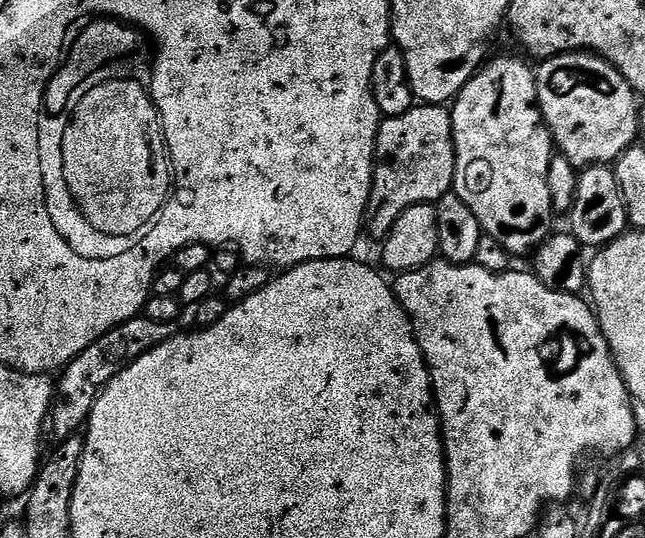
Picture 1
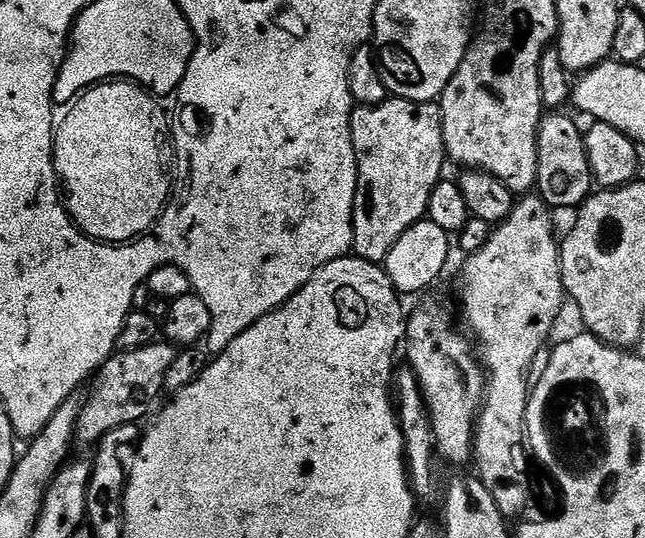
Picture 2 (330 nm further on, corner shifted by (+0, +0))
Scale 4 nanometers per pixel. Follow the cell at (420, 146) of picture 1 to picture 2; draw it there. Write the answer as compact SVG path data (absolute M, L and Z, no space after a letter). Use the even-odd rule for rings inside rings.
M389 98L384 103L375 106L356 106L352 109L352 141L356 151L356 201L352 211L352 252L372 264L383 265L384 259L390 254L390 250L394 250L394 242L398 242L398 238L402 238L402 234L406 234L406 230L410 230L410 226L414 226L419 220L425 219L430 194L436 183L445 175L444 115L440 112L439 103L419 104L413 100L401 100L399 98Z

